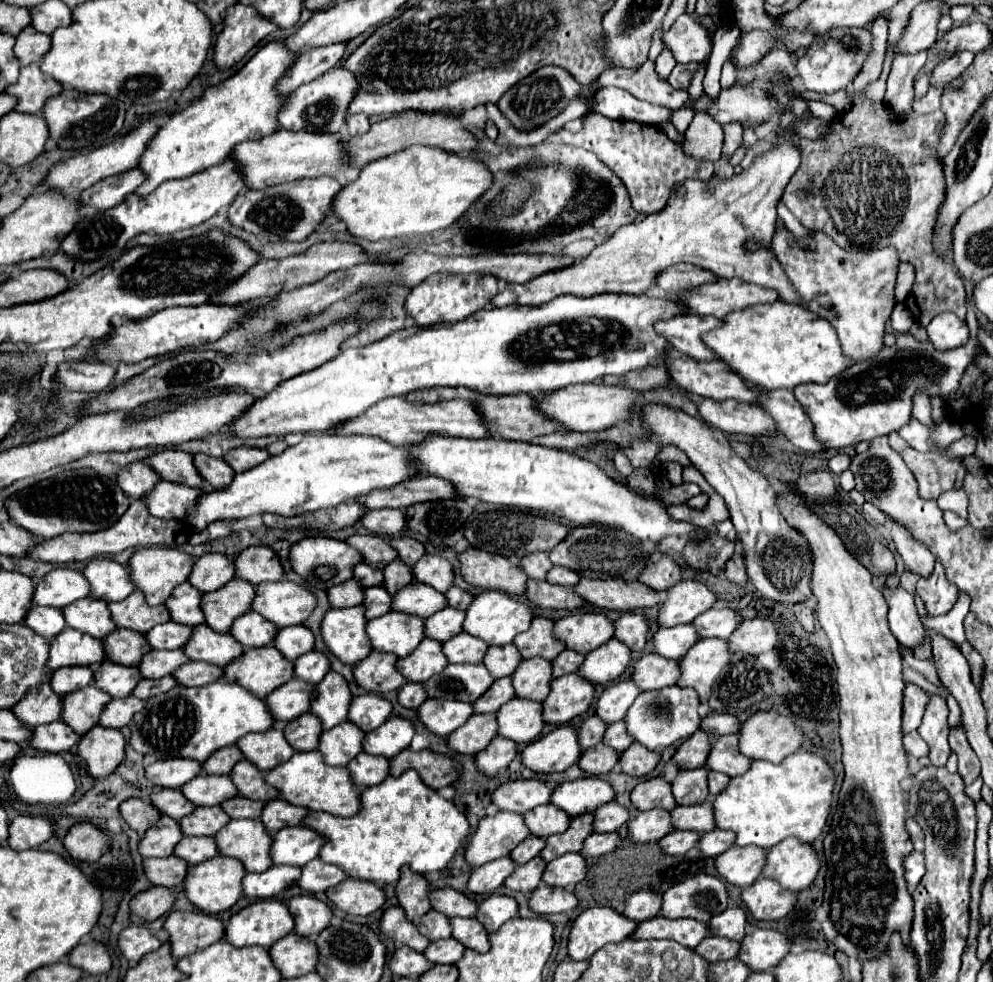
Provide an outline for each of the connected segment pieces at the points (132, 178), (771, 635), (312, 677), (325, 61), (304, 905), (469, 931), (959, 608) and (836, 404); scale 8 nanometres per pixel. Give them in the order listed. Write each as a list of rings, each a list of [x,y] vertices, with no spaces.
[[[139,168],[109,176],[105,180],[99,180],[91,188],[87,188],[81,194],[83,206],[95,206],[95,208],[113,208],[125,200],[125,196],[133,194],[139,184],[145,182],[145,174]]]
[[[743,620],[733,632],[733,636],[727,638],[729,652],[743,652],[743,654],[761,654],[767,652],[775,646],[777,642],[777,632],[775,626],[769,620]]]
[[[307,652],[293,662],[293,670],[297,678],[317,684],[329,672],[329,660],[323,652]]]
[[[347,42],[345,44],[329,44],[325,48],[313,48],[311,52],[303,52],[297,58],[297,64],[293,64],[291,70],[287,72],[287,76],[281,80],[279,92],[291,94],[301,84],[311,82],[317,76],[321,76],[323,72],[327,72],[329,68],[337,66],[339,60],[343,58],[345,48],[347,48]]]
[[[295,896],[289,900],[289,912],[293,916],[293,932],[299,936],[319,934],[331,918],[331,908],[313,896]]]
[[[451,918],[451,930],[453,930],[453,938],[461,940],[465,948],[471,948],[475,952],[489,950],[485,928],[475,918]]]
[[[959,594],[959,600],[953,608],[944,615],[925,617],[921,619],[922,624],[925,628],[934,629],[946,638],[955,642],[960,646],[966,641],[965,630],[964,630],[964,619],[969,613],[971,600],[967,594]]]
[[[967,298],[967,324],[971,330],[969,344],[961,348],[951,348],[939,352],[929,344],[929,340],[919,342],[911,332],[905,336],[897,336],[897,332],[889,330],[895,336],[893,346],[883,346],[873,360],[857,362],[849,366],[839,376],[831,378],[827,384],[799,384],[793,394],[811,416],[815,426],[815,436],[827,448],[847,448],[855,446],[863,440],[875,440],[879,436],[887,436],[889,432],[897,432],[905,426],[913,416],[913,396],[917,392],[925,392],[929,398],[951,396],[957,392],[957,384],[961,380],[961,372],[971,364],[977,342],[977,316],[971,298]]]

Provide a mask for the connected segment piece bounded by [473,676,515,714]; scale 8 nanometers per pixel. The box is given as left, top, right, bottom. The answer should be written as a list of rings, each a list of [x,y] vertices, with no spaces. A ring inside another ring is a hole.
[[[499,678],[491,684],[489,692],[485,692],[485,696],[481,696],[481,700],[473,702],[473,710],[477,714],[483,712],[497,712],[497,708],[501,708],[507,700],[511,700],[515,696],[513,686],[511,686],[511,678]]]

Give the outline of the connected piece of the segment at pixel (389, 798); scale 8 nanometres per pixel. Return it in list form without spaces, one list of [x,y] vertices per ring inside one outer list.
[[[405,770],[399,778],[387,776],[381,784],[365,788],[361,792],[361,810],[351,818],[337,818],[327,812],[309,812],[303,820],[303,826],[315,830],[325,838],[325,844],[319,852],[319,858],[327,864],[335,864],[345,870],[349,878],[357,880],[369,880],[373,884],[393,884],[399,880],[401,866],[409,866],[413,872],[433,872],[445,868],[465,836],[469,834],[469,824],[463,812],[457,810],[457,806],[451,800],[441,798],[435,790],[423,784],[419,780],[419,774],[415,770]]]

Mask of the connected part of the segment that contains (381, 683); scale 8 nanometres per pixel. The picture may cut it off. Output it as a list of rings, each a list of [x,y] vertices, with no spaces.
[[[373,650],[365,660],[353,666],[355,682],[373,694],[387,694],[399,690],[407,680],[395,670],[397,656]]]

